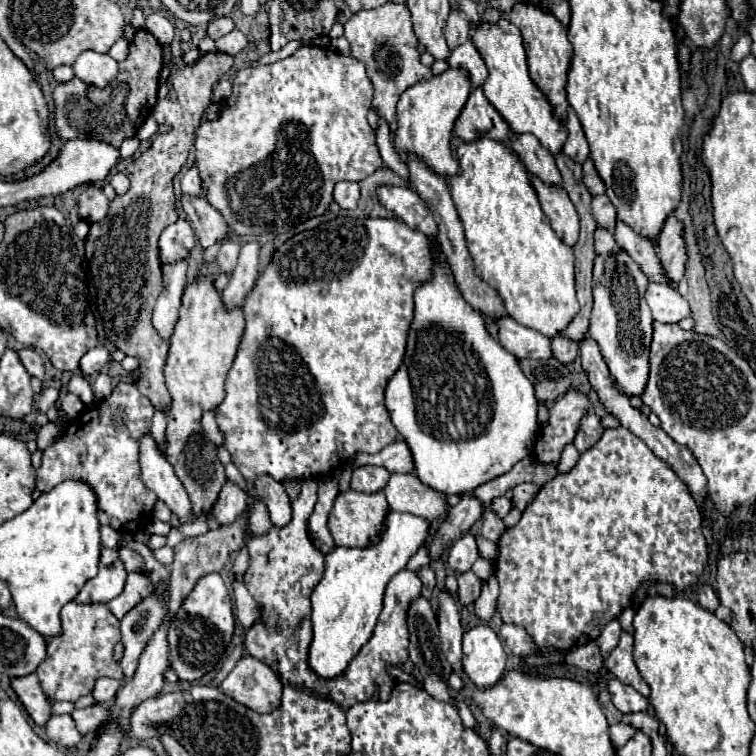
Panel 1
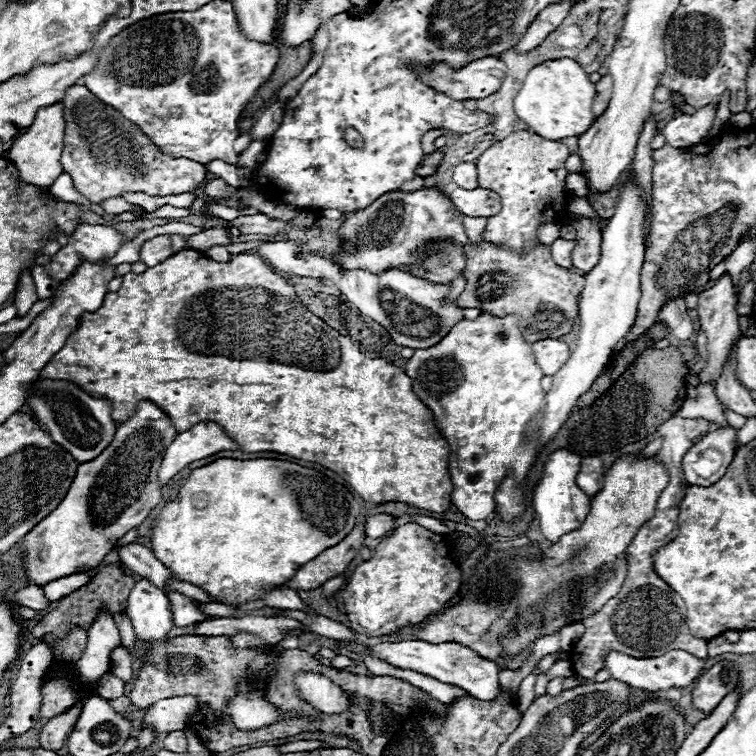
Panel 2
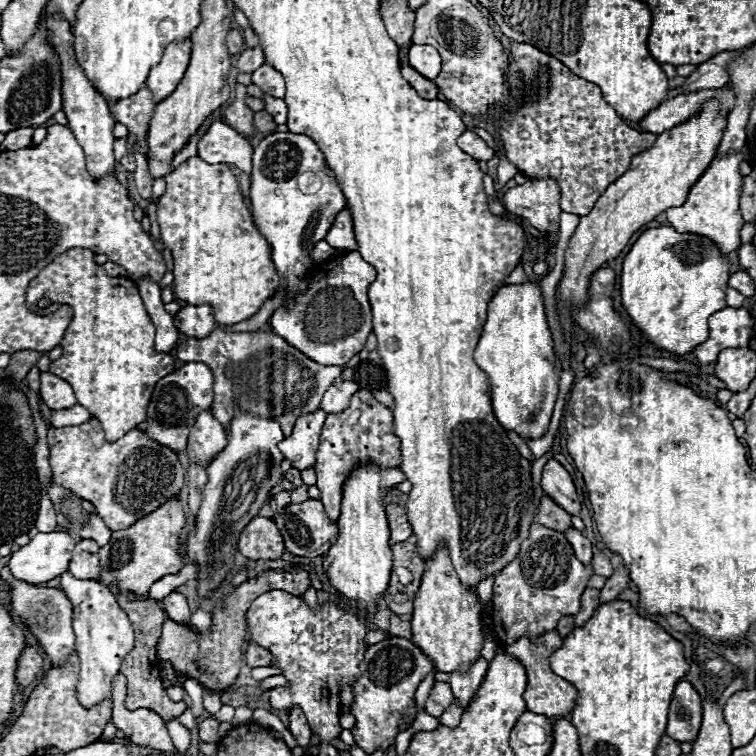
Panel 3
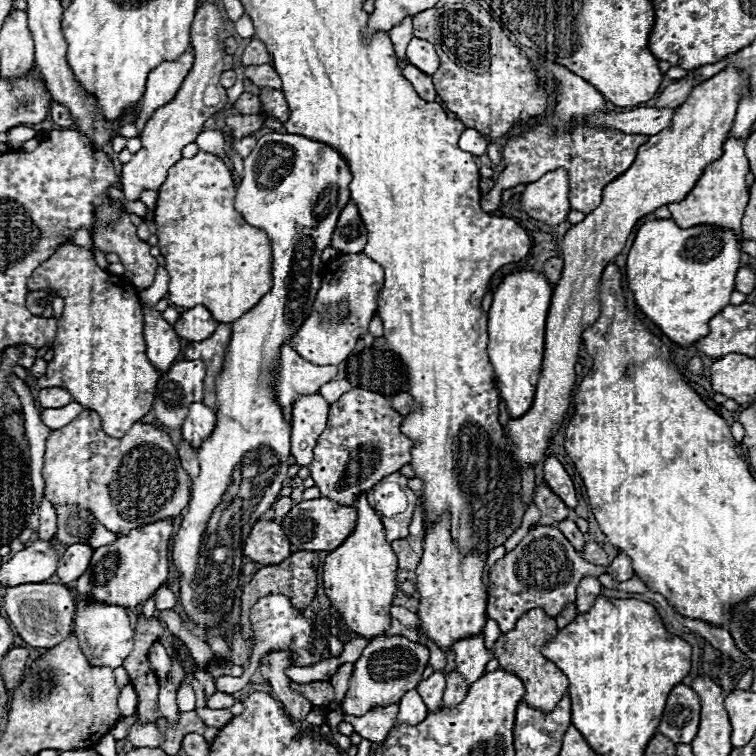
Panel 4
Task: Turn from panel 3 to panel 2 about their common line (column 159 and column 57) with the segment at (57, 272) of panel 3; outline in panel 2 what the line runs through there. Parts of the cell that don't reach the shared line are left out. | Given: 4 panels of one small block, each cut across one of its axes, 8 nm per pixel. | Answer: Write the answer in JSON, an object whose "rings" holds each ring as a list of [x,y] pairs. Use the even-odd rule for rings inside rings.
{"rings":[[[184,248],[164,262],[148,268],[142,274],[128,272],[122,280],[120,290],[108,292],[102,306],[96,312],[82,312],[78,328],[68,336],[64,346],[54,354],[52,364],[46,364],[40,372],[40,378],[44,380],[66,380],[88,392],[92,398],[106,398],[112,402],[112,422],[124,424],[136,414],[136,406],[142,400],[154,402],[172,422],[176,432],[188,430],[190,426],[210,420],[216,422],[228,438],[238,442],[242,452],[278,452],[286,454],[298,460],[316,462],[322,464],[338,476],[342,476],[354,490],[372,504],[378,502],[406,502],[414,508],[424,508],[432,512],[444,512],[450,506],[450,492],[452,492],[452,480],[448,472],[448,458],[450,458],[450,446],[448,442],[438,434],[438,428],[434,426],[434,416],[426,406],[420,402],[420,398],[412,392],[410,378],[406,372],[394,364],[390,364],[386,358],[368,358],[364,356],[348,336],[338,334],[334,328],[330,328],[324,320],[314,316],[298,298],[296,290],[274,272],[270,264],[258,254],[232,254],[230,262],[214,262],[212,258],[204,256],[198,250]]]}

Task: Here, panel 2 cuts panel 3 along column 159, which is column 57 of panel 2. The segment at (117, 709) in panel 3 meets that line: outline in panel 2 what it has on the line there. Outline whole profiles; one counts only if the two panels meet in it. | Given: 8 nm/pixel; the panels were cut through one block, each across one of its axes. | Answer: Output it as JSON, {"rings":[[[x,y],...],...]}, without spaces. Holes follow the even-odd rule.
{"rings":[[[72,707],[66,712],[52,718],[40,731],[39,742],[44,749],[60,750],[72,732],[74,724],[78,722],[81,709]]]}

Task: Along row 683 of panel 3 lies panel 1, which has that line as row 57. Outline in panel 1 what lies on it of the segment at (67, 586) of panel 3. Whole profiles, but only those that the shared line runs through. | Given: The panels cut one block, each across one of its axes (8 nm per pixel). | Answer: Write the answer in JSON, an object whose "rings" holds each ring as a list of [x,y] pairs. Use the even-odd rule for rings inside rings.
{"rings":[[[92,50],[82,52],[72,68],[80,80],[92,86],[106,86],[118,74],[118,62],[112,56]]]}

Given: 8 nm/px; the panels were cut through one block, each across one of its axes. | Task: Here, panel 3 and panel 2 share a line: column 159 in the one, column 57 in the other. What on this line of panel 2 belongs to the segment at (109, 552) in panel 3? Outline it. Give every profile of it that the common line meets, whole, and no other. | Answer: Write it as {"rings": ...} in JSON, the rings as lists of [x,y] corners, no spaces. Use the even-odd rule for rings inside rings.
{"rings":[[[140,402],[136,408],[136,416],[130,418],[128,422],[120,424],[112,444],[94,460],[82,462],[78,466],[76,478],[66,494],[66,498],[60,502],[58,510],[54,514],[48,514],[30,534],[26,534],[22,542],[22,570],[26,578],[34,586],[46,586],[52,580],[78,574],[78,572],[88,572],[96,566],[102,564],[104,556],[114,548],[116,540],[120,540],[128,530],[136,528],[148,514],[150,510],[160,502],[160,488],[156,484],[158,478],[158,466],[162,460],[162,454],[166,446],[176,438],[176,430],[170,424],[170,418],[152,402]]]}

